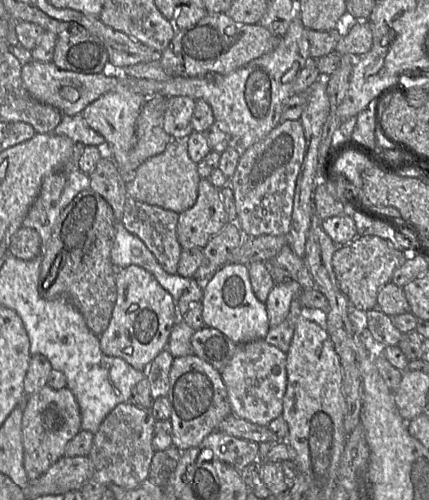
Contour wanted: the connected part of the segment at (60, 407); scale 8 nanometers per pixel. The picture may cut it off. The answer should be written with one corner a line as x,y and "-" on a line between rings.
45,385
28,396
22,417
23,464
29,480
41,477
55,462
64,456
67,443
81,430
81,415
75,396
68,387
52,389

